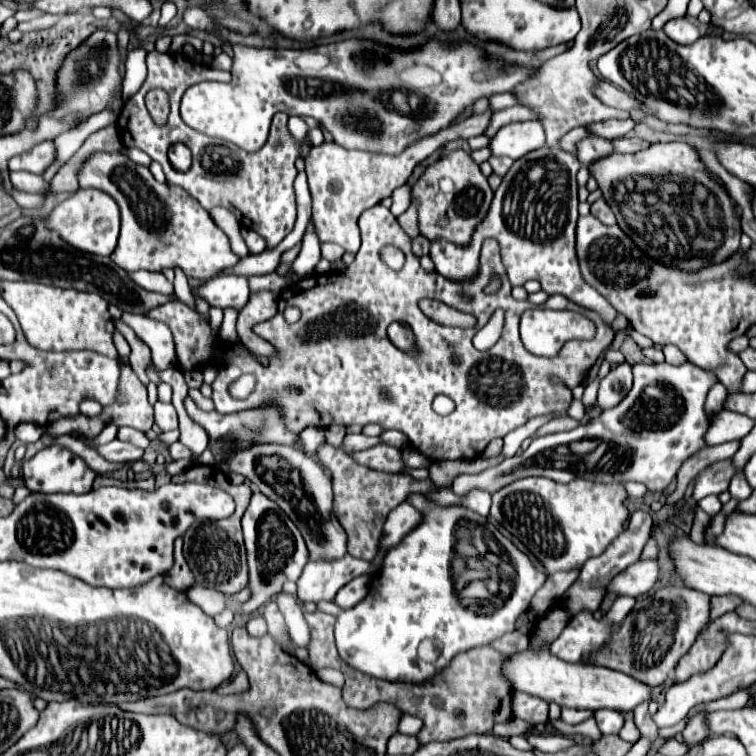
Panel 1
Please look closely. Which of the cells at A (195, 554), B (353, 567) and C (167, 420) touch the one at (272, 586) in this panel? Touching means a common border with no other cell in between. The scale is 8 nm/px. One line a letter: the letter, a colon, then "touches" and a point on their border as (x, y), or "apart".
A: touches (244, 512)
B: touches (301, 572)
C: apart

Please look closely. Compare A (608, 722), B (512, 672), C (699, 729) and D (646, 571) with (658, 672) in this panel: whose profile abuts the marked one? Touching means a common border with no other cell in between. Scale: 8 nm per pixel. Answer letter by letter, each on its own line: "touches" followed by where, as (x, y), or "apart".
A: apart
B: touches (624, 674)
C: apart
D: touches (644, 593)

